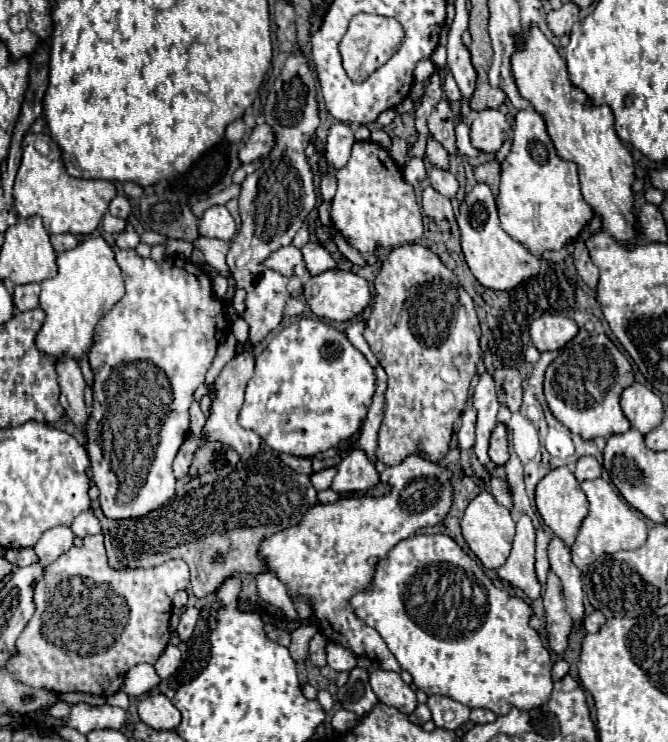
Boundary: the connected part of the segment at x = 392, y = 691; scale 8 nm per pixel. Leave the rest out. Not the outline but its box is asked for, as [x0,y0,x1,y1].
[370,668,418,714]

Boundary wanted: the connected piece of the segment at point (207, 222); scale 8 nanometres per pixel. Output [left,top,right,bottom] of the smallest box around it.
[200,206,236,242]

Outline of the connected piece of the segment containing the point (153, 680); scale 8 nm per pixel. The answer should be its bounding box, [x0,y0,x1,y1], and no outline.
[122,664,160,696]

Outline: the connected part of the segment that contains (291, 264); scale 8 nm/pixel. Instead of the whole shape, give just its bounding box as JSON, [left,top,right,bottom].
[264,246,306,276]

